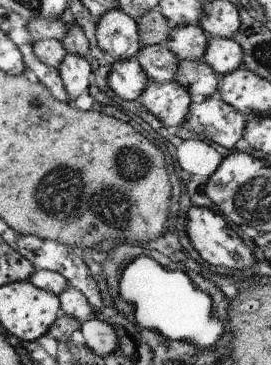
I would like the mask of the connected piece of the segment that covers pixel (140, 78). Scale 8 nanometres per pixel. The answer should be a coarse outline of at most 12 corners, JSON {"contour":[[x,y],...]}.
{"contour":[[136,57],[114,61],[108,87],[138,101],[148,77]]}

